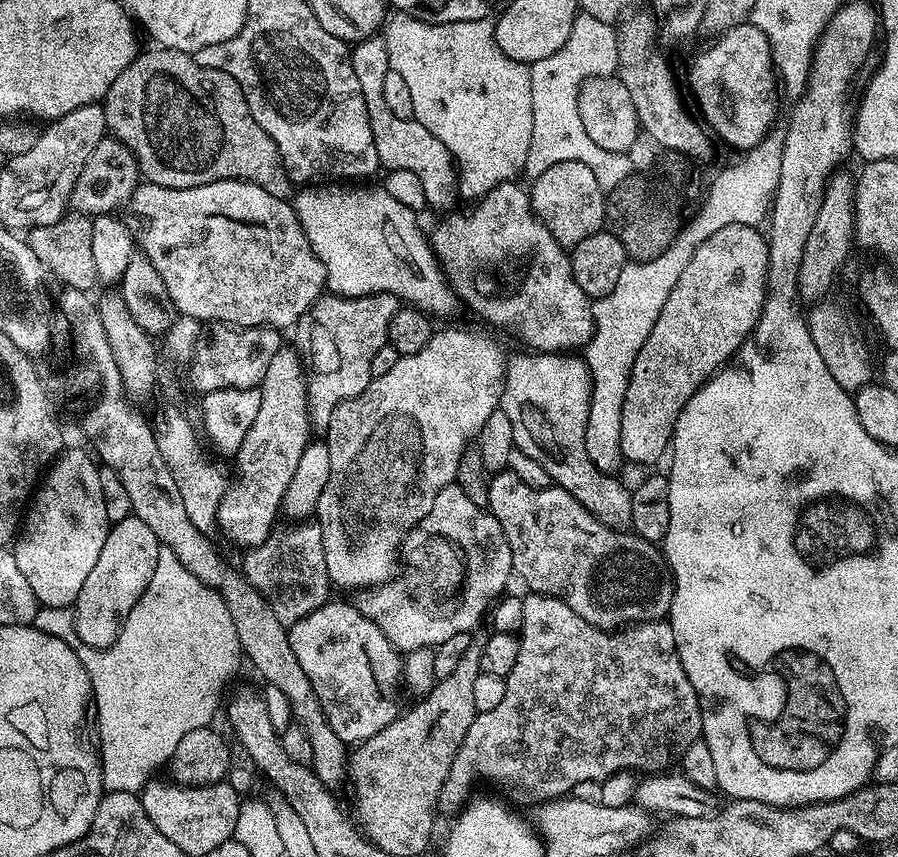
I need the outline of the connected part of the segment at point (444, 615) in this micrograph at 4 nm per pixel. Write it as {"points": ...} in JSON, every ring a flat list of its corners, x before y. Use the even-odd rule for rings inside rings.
{"points":[[453,482,440,491,438,498,434,500,434,506,426,518,420,523,424,528,442,530,452,540,460,542,468,554,468,568,470,568,470,580,466,594,458,606,446,604,442,612,438,614,424,608,416,600,410,600,410,596,404,594,404,586,394,578,394,586,383,585,379,590,371,591,364,601,358,604,360,613,374,626,378,626,391,644,401,653,407,654,426,648,435,649,437,644,446,642,446,638,454,638,454,634,472,632,480,624,480,619,485,619,489,606,505,591,508,579,513,579,512,555,510,554,510,542,506,542,506,534,502,526,491,512,474,506,463,494,458,484]]}

